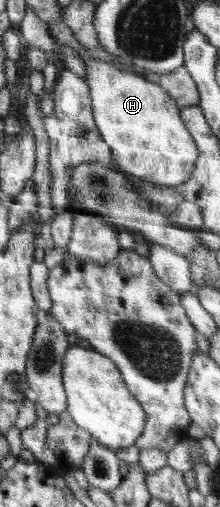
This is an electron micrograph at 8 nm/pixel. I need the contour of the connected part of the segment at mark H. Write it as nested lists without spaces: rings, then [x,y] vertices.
[[[48,21],[48,25],[57,43],[77,51],[85,63],[94,122],[103,141],[111,147],[117,165],[155,185],[184,184],[191,177],[200,151],[167,90],[143,76],[93,58],[65,22]]]

